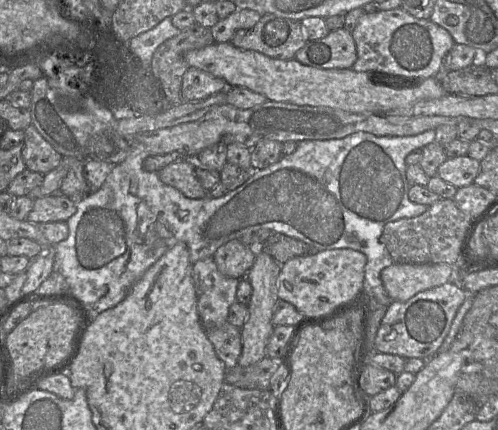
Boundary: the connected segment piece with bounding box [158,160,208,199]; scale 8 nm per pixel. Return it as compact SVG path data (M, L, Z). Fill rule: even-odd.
M194 160L171 163L158 174L163 183L176 188L188 198L199 199L208 195L195 175Z

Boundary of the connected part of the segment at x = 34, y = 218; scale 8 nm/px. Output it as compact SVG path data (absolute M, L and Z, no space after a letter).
M60 192L36 198L26 220L39 224L45 222L66 222L76 212L76 202Z

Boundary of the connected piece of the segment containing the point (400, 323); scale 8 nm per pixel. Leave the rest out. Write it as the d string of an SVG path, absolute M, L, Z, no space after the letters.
M459 282L421 291L405 302L392 301L382 318L374 341L374 351L394 354L403 358L428 360L441 351L452 322L468 292Z

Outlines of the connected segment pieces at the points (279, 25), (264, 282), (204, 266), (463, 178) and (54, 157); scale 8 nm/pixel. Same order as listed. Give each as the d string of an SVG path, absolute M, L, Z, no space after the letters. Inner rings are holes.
M263 14L250 29L238 30L231 43L275 59L293 59L308 41L301 21Z
M257 248L255 261L246 274L252 286L252 295L248 304L249 315L241 327L242 351L238 365L249 366L266 357L266 345L274 329L272 316L280 299L278 296L277 279L281 265L265 250Z
M213 257L192 265L192 277L197 296L197 311L204 330L221 327L228 318L230 306L236 302L240 279L219 272Z
M468 155L447 158L438 168L437 175L456 188L474 183L480 171L480 161Z
M32 124L24 129L23 142L22 158L26 169L32 172L45 175L56 168L63 158Z

